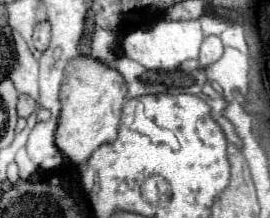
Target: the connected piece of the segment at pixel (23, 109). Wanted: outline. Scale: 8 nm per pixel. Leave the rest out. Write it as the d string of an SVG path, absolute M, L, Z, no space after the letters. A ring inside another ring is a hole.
M19 96L19 102L17 102L17 114L21 118L29 118L29 114L35 110L35 100L31 96Z

